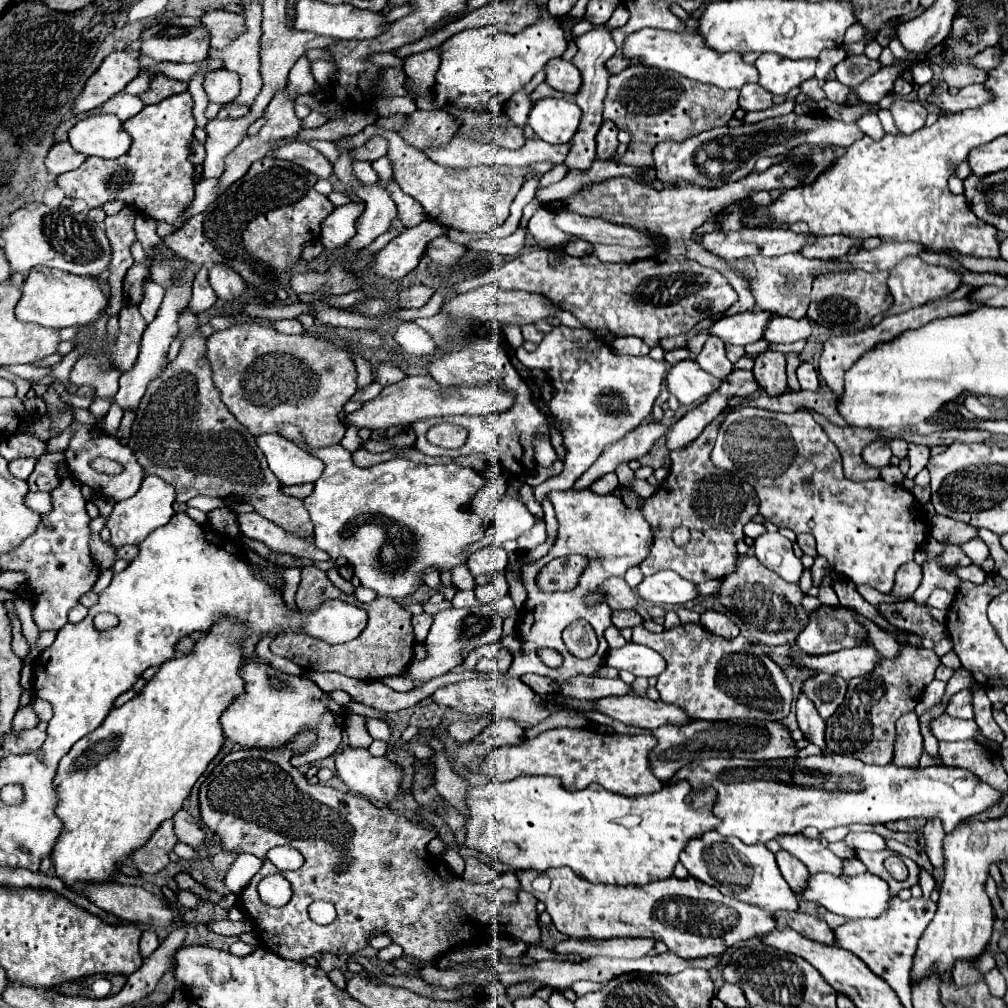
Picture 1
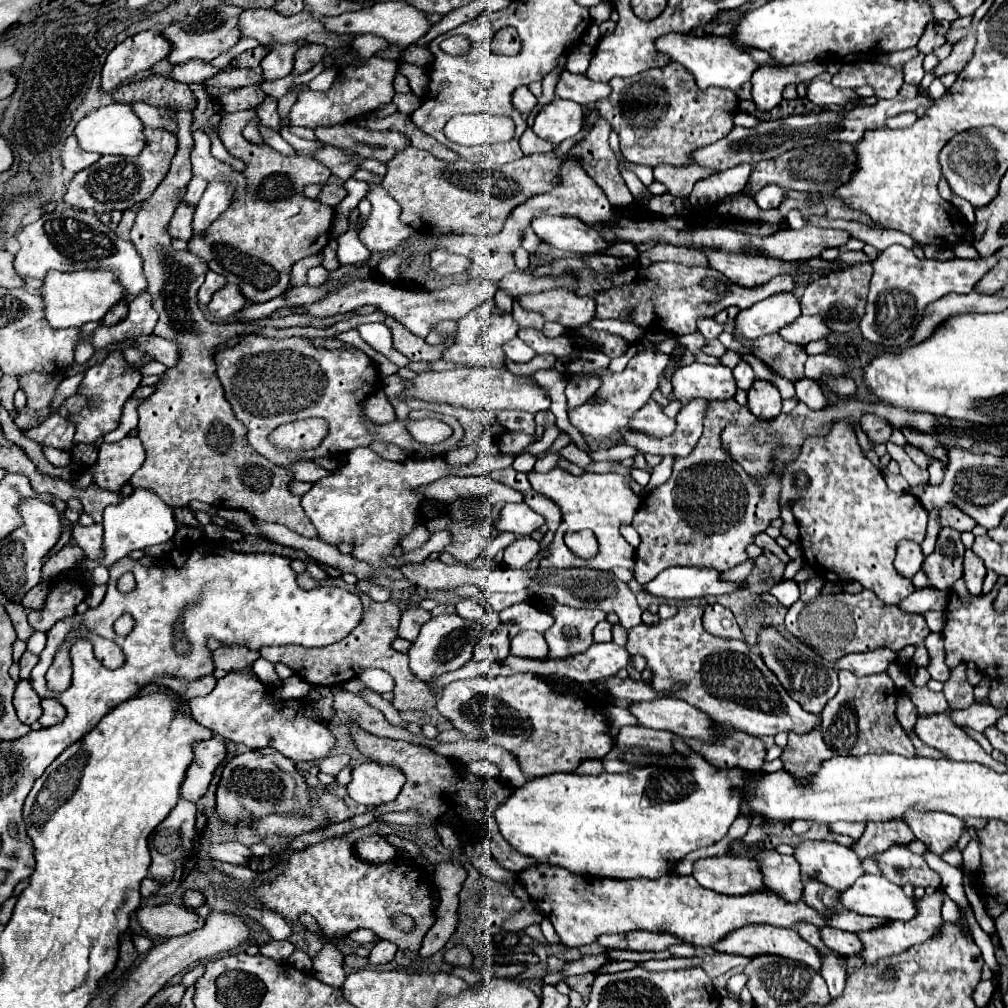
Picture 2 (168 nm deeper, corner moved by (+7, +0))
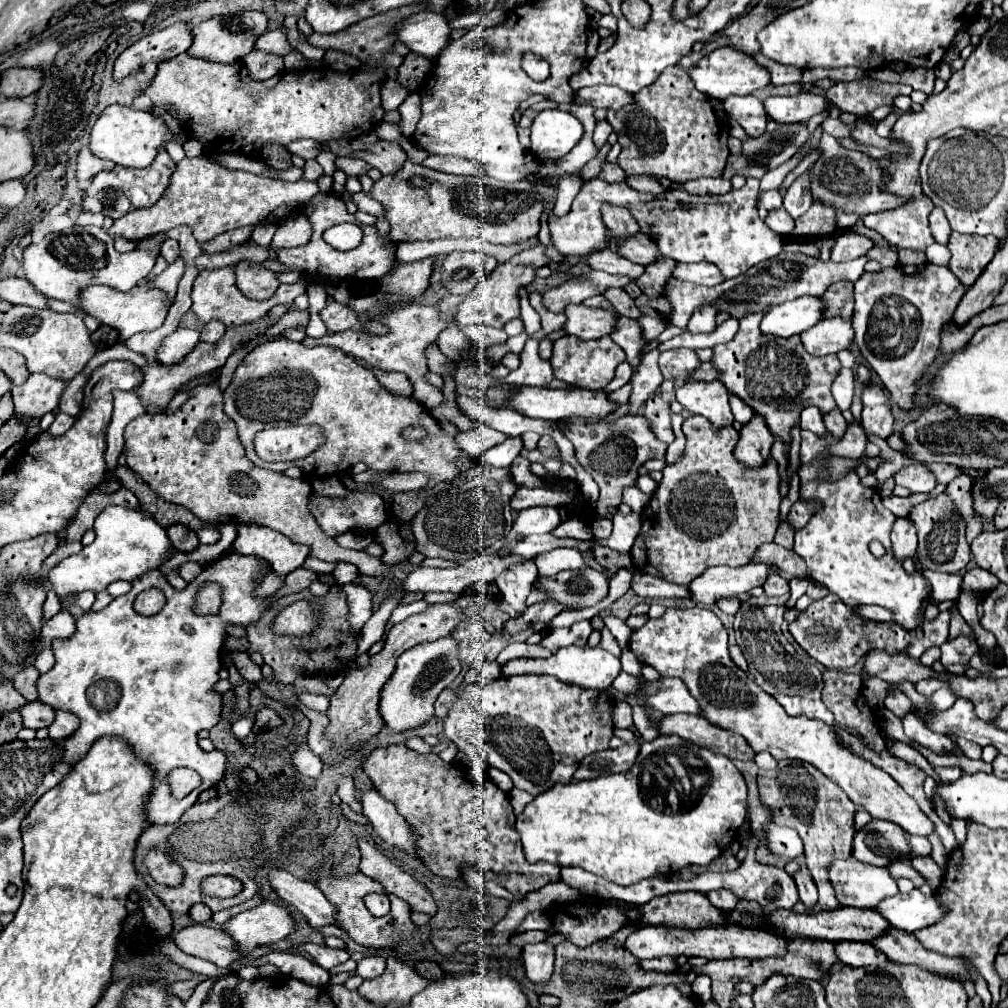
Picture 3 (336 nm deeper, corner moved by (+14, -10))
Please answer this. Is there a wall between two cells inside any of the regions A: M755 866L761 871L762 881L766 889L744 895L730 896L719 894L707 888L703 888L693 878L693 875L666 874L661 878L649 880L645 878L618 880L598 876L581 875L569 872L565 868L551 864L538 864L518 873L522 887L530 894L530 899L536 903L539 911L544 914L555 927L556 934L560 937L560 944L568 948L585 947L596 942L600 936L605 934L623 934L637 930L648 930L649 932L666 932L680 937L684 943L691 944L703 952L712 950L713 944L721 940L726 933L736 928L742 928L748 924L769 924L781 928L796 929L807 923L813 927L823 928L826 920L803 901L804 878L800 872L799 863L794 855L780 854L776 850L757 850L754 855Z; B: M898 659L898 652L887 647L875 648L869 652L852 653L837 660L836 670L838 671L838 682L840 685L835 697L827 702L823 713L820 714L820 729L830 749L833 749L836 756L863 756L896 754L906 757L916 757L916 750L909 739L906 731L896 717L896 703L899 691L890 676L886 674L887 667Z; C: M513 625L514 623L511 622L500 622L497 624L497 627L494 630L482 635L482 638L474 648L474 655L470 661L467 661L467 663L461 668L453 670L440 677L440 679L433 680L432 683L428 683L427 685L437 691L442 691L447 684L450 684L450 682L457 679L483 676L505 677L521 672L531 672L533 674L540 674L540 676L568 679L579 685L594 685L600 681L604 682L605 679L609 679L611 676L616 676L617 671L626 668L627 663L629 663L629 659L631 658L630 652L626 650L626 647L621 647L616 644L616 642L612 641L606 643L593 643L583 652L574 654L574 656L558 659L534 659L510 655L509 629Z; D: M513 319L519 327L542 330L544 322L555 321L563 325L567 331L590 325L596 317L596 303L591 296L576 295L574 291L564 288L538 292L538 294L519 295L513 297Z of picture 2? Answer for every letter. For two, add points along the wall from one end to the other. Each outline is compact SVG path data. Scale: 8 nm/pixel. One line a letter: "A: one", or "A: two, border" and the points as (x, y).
A: two, border (766, 889), (775, 891), (787, 900), (802, 899)
B: two, border (838, 671), (848, 669), (858, 675), (885, 673)
C: two, border (510, 655), (499, 660), (485, 658), (475, 661), (473, 658)
D: two, border (517, 298), (527, 309), (538, 312), (546, 320)

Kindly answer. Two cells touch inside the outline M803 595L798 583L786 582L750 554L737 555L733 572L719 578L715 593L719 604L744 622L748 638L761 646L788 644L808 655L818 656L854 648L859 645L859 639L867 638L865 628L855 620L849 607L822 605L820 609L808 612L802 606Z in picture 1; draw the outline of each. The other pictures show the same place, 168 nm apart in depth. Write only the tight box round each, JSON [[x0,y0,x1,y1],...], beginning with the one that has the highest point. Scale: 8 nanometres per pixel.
[[715,554,811,647],[795,605,867,655]]

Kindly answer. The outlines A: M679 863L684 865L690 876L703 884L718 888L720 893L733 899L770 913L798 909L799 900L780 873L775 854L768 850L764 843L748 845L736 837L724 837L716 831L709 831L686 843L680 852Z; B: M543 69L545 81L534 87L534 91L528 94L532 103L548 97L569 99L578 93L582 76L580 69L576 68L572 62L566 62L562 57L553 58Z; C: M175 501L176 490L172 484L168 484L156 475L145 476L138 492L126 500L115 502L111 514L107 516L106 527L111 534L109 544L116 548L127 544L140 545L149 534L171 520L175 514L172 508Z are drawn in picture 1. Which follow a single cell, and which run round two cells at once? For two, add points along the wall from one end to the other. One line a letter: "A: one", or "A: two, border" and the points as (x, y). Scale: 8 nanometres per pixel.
A: one
B: two, border (544, 81), (557, 89), (570, 97)
C: one

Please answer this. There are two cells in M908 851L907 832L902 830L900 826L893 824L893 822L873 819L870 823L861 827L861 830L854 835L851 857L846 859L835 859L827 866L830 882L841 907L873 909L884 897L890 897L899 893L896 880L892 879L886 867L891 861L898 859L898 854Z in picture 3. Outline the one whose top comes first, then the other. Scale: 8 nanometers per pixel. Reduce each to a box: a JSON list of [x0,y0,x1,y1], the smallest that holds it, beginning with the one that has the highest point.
[[851,819,909,867],[827,857,899,909]]

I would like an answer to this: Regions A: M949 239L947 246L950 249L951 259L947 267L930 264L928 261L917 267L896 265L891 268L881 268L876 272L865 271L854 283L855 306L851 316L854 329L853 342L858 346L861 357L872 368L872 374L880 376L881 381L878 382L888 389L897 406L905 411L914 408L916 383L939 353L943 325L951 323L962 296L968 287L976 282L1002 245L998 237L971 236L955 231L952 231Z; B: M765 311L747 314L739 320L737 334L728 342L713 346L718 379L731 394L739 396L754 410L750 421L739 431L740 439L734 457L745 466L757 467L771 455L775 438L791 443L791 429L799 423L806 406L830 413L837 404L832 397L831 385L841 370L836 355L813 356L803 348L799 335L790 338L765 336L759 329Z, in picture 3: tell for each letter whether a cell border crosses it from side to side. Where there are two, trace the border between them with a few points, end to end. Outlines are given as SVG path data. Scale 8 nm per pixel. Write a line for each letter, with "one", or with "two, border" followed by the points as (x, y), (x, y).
A: two, border (947, 266), (956, 277), (967, 287)
B: two, border (755, 413), (762, 416), (766, 427), (776, 437)

